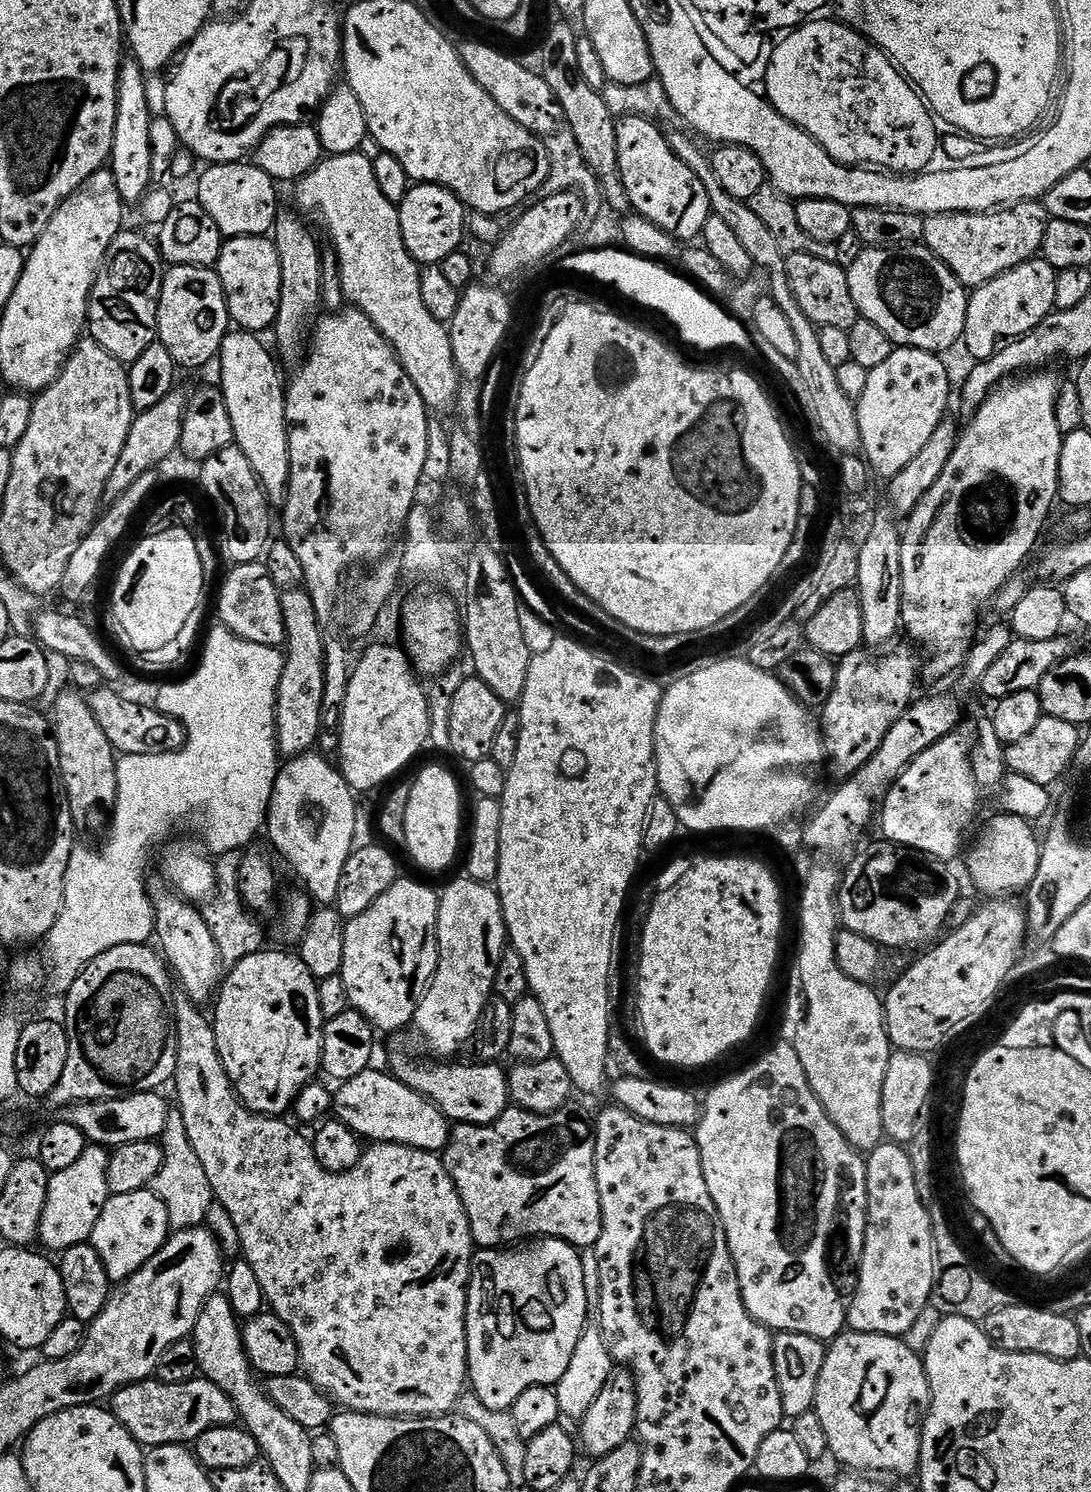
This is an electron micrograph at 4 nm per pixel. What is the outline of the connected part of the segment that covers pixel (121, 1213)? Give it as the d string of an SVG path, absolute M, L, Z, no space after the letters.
M141 1190L139 1192L127 1192L121 1196L109 1195L99 1209L96 1217L96 1224L92 1227L90 1243L95 1248L97 1254L102 1258L106 1266L106 1274L113 1282L123 1282L141 1268L146 1261L154 1258L154 1254L160 1249L170 1235L170 1225L168 1222L168 1211L159 1196L152 1190Z

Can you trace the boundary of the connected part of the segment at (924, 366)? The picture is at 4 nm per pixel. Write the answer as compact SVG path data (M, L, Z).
M897 347L882 362L882 366L870 369L866 378L866 390L855 401L855 418L861 428L862 456L867 461L869 469L874 470L884 478L898 475L908 462L914 461L915 456L924 445L930 442L931 435L939 428L940 421L946 416L944 407L948 404L950 387L946 370L943 368L941 357L935 352L927 352L920 348Z

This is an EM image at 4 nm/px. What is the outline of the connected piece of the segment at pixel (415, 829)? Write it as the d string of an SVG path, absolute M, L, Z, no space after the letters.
M432 764L429 768L424 768L416 776L416 781L411 781L410 784L410 802L406 802L406 830L404 831L403 847L408 848L408 852L412 855L412 860L420 868L425 868L428 872L444 872L452 863L456 860L456 851L461 851L462 848L462 836L460 840L460 788L456 785L456 780L447 772L444 768L439 768L438 765Z

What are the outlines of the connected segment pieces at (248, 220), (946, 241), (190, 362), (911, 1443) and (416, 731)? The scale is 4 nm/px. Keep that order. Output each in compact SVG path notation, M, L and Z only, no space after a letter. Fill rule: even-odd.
M248 162L217 164L205 169L204 177L200 180L198 203L204 207L206 214L210 214L210 218L214 218L221 237L267 237L273 231L278 211L277 185L272 177L266 175L260 167L251 163L248 165Z
M1020 208L1012 216L1004 216L1000 224L976 224L976 220L932 220L922 237L931 252L943 260L964 287L971 290L993 280L1000 273L1024 263L1041 247L1040 212L1036 208Z
M198 266L169 267L164 273L164 285L158 306L159 343L172 355L181 369L200 368L217 359L225 336L230 331L228 299L215 267ZM229 324L229 325L228 325Z
M848 1330L827 1345L819 1364L814 1376L814 1413L821 1420L822 1430L825 1431L827 1451L832 1456L836 1455L848 1470L881 1468L884 1472L897 1472L900 1476L906 1475L907 1472L915 1473L920 1462L922 1432L916 1424L916 1411L919 1410L920 1404L912 1397L912 1388L924 1390L928 1387L923 1359L909 1350L901 1337Z
M372 642L368 653L351 669L348 689L340 716L340 762L342 775L357 793L363 794L396 776L428 744L432 732L432 716L428 713L428 696L416 685L417 673L409 664L408 657L394 645Z

